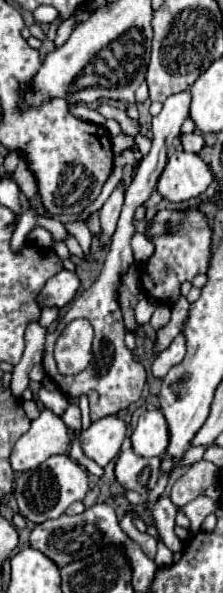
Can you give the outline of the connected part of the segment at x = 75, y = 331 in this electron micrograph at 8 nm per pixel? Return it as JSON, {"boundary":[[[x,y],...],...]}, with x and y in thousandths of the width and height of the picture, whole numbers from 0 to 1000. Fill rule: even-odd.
{"boundary":[[[390,538],[323,541],[256,572],[247,609],[274,632],[363,629],[408,609],[417,551]]]}

